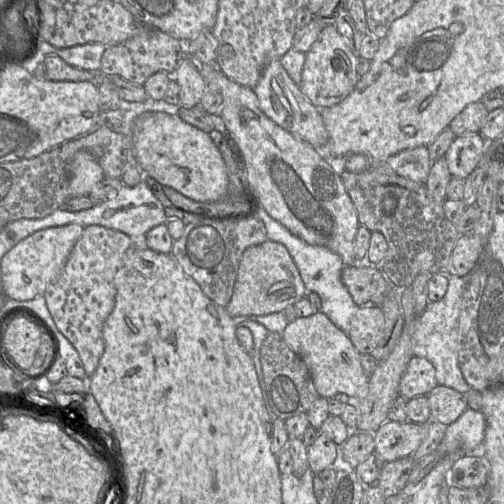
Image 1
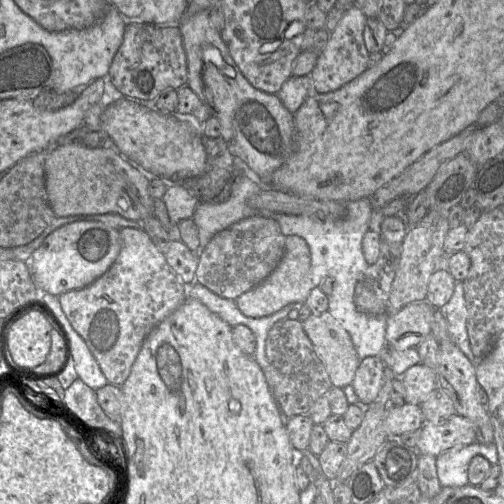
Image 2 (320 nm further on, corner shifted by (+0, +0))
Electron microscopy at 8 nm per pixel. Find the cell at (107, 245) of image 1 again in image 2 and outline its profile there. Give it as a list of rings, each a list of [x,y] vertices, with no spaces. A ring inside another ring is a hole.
[[[121,228],[120,251],[111,267],[90,285],[59,295],[59,303],[73,329],[85,341],[109,384],[122,386],[130,375],[141,346],[148,334],[177,310],[188,298],[188,285],[174,273],[164,254],[142,228]]]

